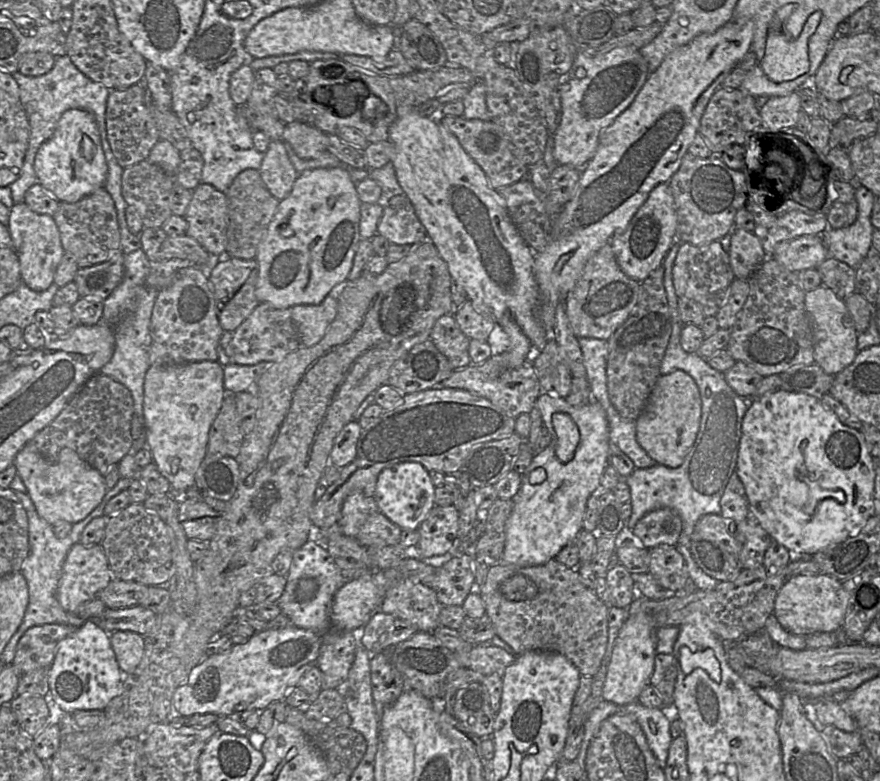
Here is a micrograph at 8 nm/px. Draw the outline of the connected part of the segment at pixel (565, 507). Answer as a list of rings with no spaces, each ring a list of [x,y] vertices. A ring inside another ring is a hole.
[[[542,392],[535,403],[535,407],[540,411],[544,426],[548,429],[551,435],[551,442],[543,450],[535,451],[535,455],[530,465],[522,475],[522,484],[518,493],[513,498],[513,509],[506,523],[506,542],[502,561],[507,564],[517,566],[535,566],[547,563],[551,559],[555,559],[556,555],[570,542],[575,541],[577,535],[582,530],[583,517],[586,510],[586,503],[590,495],[601,489],[601,477],[609,464],[609,450],[610,450],[610,431],[607,415],[604,408],[596,401],[592,400],[588,404],[575,407],[570,405],[565,398],[553,396]],[[537,468],[543,468],[546,471],[546,479],[541,484],[531,484],[529,481],[530,474]]]

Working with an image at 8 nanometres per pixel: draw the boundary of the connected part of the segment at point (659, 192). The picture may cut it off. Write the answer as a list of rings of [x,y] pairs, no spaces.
[[[660,183],[649,193],[647,200],[634,214],[627,228],[613,236],[610,244],[621,270],[642,283],[662,262],[676,240],[677,216],[674,198],[668,183]]]

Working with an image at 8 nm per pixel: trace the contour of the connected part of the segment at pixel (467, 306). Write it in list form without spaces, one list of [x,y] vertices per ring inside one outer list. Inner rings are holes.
[[[468,299],[454,310],[454,318],[459,329],[470,340],[487,341],[496,325],[492,319],[478,313]]]

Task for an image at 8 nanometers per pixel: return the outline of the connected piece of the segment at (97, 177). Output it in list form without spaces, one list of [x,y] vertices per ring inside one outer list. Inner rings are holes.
[[[82,109],[65,111],[52,136],[39,147],[34,170],[37,181],[59,202],[75,203],[104,187],[108,167],[94,115]]]

